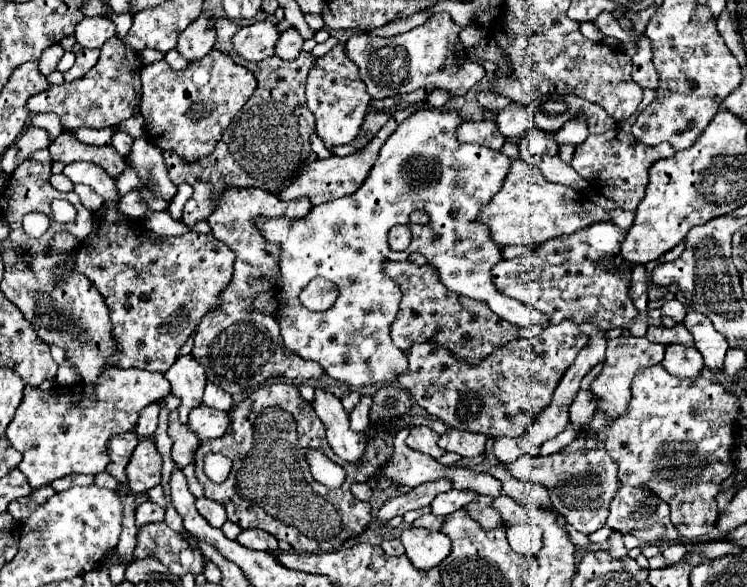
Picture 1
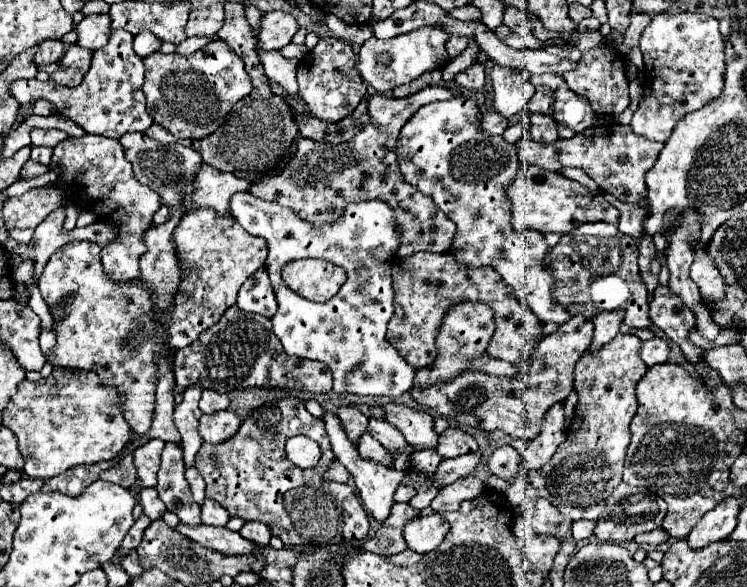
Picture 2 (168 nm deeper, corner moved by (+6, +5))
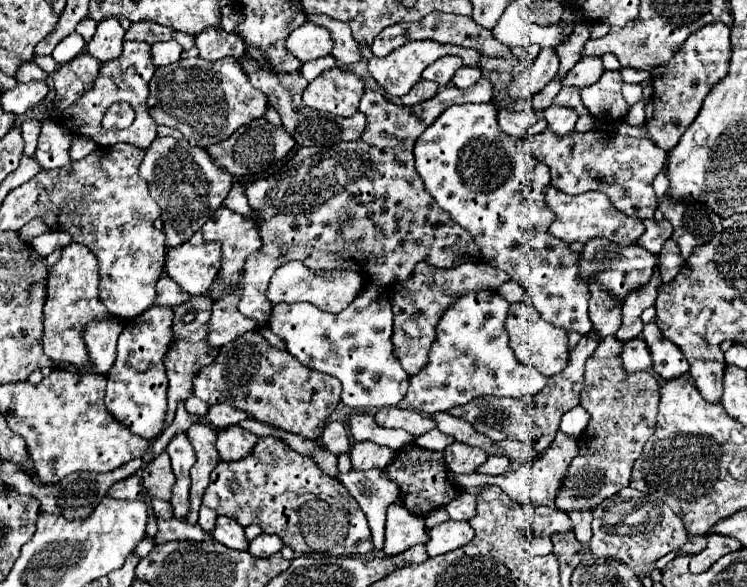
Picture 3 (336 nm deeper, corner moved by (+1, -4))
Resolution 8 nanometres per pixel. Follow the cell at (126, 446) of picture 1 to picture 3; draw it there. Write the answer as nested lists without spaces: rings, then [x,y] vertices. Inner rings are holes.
[[[130,476],[126,480],[120,480],[116,482],[110,490],[108,490],[108,496],[110,498],[118,498],[118,500],[132,500],[132,498],[142,498],[144,492],[142,492],[142,484],[140,484],[140,478],[138,476]]]

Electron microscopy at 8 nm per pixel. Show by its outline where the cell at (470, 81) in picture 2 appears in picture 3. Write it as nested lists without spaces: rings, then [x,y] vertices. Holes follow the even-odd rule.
[[[460,66],[460,68],[454,72],[454,76],[452,76],[452,84],[458,86],[458,88],[468,88],[470,84],[476,84],[480,78],[482,78],[480,68]]]

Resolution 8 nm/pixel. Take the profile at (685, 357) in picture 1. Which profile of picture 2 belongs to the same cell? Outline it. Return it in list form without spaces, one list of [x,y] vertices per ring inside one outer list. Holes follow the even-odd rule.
[[[655,337],[653,341],[643,341],[643,347],[641,347],[641,359],[651,367],[651,365],[657,365],[657,363],[665,363],[669,359],[669,343],[665,339],[659,339]]]

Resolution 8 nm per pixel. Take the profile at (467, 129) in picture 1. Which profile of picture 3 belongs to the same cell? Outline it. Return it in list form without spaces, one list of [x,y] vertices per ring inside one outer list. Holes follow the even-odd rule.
[[[500,110],[498,114],[498,124],[500,124],[500,130],[510,134],[510,136],[518,136],[518,138],[524,138],[528,128],[538,120],[536,112],[526,112],[526,110],[520,110],[520,112],[508,112],[508,110]]]

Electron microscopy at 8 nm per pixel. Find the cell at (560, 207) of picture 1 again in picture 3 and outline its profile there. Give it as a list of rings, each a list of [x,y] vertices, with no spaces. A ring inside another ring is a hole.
[[[550,186],[546,192],[546,204],[558,216],[556,222],[550,226],[550,234],[554,234],[556,238],[560,238],[568,244],[570,242],[588,242],[592,238],[606,238],[606,240],[612,240],[622,246],[632,246],[638,242],[638,236],[642,236],[642,232],[646,230],[642,220],[618,212],[610,204],[608,196],[602,192],[586,192],[586,194],[570,196],[570,194],[564,194],[564,192],[556,190],[554,186]]]

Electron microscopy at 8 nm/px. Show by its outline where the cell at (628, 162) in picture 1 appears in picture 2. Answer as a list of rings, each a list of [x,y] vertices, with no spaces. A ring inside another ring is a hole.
[[[595,125],[589,127],[585,133],[577,133],[571,139],[557,139],[551,145],[535,143],[529,133],[521,137],[517,143],[519,155],[523,161],[545,167],[547,171],[559,171],[561,167],[581,167],[603,191],[615,195],[619,201],[645,205],[647,191],[645,191],[645,173],[657,161],[663,143],[649,141],[641,135],[635,135],[629,125]]]

